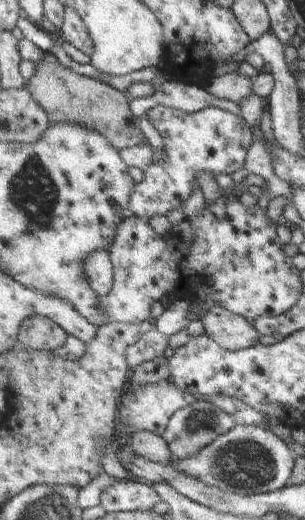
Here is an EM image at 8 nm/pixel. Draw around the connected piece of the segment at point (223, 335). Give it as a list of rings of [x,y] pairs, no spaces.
[[[220,305],[212,306],[200,321],[209,337],[230,352],[253,347],[259,337],[251,322]]]

